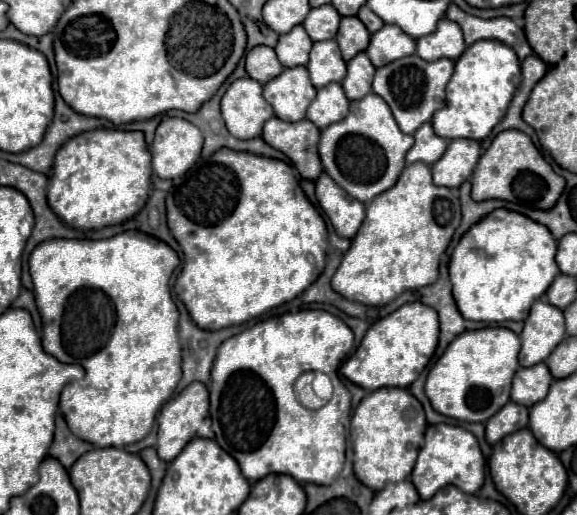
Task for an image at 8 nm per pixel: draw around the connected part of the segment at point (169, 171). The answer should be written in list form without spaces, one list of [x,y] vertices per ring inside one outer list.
[[[167,118],[155,130],[151,144],[153,170],[163,180],[183,176],[197,160],[203,148],[203,134],[183,118]]]

